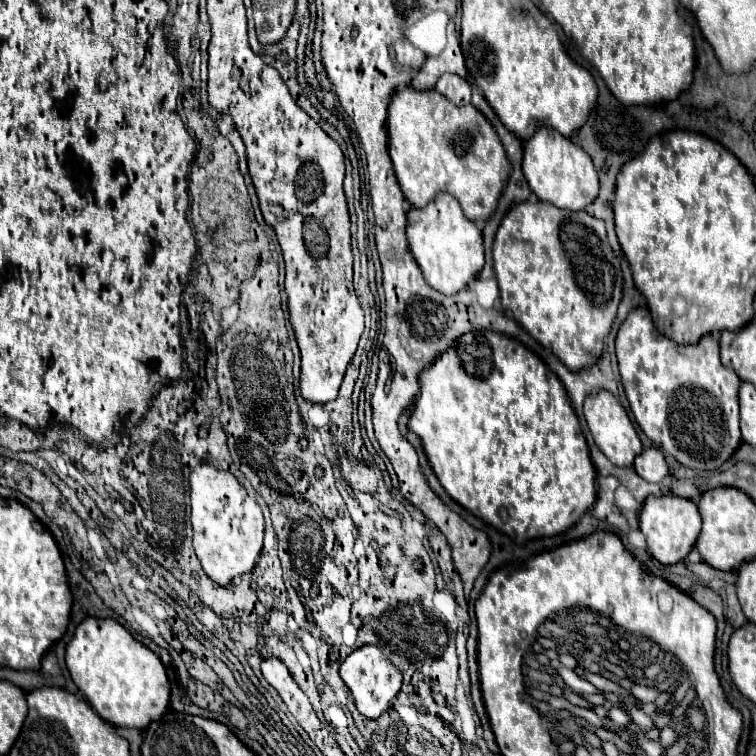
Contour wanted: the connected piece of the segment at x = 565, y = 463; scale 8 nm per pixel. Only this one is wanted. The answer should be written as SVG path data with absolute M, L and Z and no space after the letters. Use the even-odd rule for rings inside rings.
M478 330L478 332L464 334L460 340L454 342L454 346L448 352L440 354L434 360L434 364L420 374L420 394L416 398L416 406L414 406L414 412L412 412L412 418L410 418L410 430L420 436L424 452L428 456L428 462L430 462L434 474L438 476L442 488L458 504L462 504L466 510L470 510L474 516L492 524L494 528L508 534L510 538L520 536L524 540L534 540L534 538L562 534L570 526L574 526L574 522L584 512L588 512L592 508L592 504L596 502L596 468L590 460L586 438L580 430L580 422L578 422L578 418L576 418L576 414L570 406L570 400L568 400L568 394L566 394L562 382L556 378L556 374L552 370L546 368L546 364L536 354L532 354L528 348L524 348L522 342L518 342L510 336L504 336L500 332ZM500 508L504 508L508 512L506 520L500 518L500 514L498 514Z

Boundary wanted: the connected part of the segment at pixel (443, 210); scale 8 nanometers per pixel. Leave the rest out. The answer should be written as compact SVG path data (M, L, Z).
M448 192L436 194L436 198L424 208L410 208L406 238L428 286L446 296L466 288L484 266L482 232L472 220L464 216L456 198L452 198Z

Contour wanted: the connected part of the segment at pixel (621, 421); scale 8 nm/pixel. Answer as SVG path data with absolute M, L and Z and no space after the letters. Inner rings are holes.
M600 390L598 394L592 394L586 398L584 416L586 416L588 428L594 436L594 442L606 454L606 458L616 466L632 466L634 456L638 456L642 452L642 442L638 438L638 432L632 426L632 420L628 418L626 410L622 408L622 404L610 392Z

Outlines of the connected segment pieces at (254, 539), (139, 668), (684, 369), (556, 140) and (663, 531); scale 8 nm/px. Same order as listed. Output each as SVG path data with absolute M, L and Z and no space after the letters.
M198 464L190 472L190 522L194 530L194 550L204 568L204 572L216 580L218 584L226 586L232 582L234 576L242 576L254 570L256 560L262 550L262 536L264 536L264 518L258 502L246 492L246 488L226 470L218 470L212 464Z
M86 618L80 622L66 646L66 666L92 708L112 726L144 730L170 706L170 682L162 660L116 620Z
M636 308L628 314L626 322L618 330L616 356L630 410L642 432L656 446L660 446L664 452L672 454L682 466L692 470L716 470L736 452L742 442L738 426L740 378L732 368L722 366L720 346L712 334L704 336L696 346L676 344L656 330L648 308Z
M540 126L540 130L536 130L536 134L526 142L524 176L540 200L552 202L564 210L586 210L598 196L598 174L588 154L550 126Z
M668 494L668 496L652 496L644 502L642 512L640 512L640 530L646 536L648 542L648 550L652 552L652 556L666 566L672 566L680 560L684 560L690 550L694 548L698 534L702 530L702 520L700 520L700 512L698 506L692 500Z

